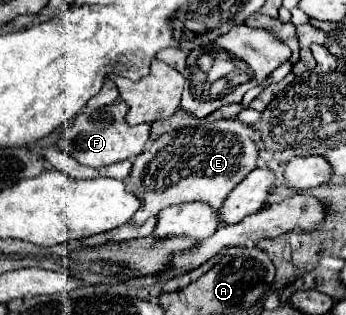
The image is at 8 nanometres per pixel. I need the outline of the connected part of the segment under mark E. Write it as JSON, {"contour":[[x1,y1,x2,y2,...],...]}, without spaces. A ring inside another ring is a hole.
{"contour":[[215,120,197,128,183,128,159,136,149,152,141,152,125,180,127,192,141,200,141,208,131,218,131,224,121,228,101,232,97,236,81,240,85,246,99,246,107,240,131,240,148,237,157,223,156,217,163,208,183,202,207,202,211,208,219,210,227,194,255,168,257,146,251,140,251,128,237,120],[149,218,149,221,146,221],[139,224,143,224,139,226]]}

